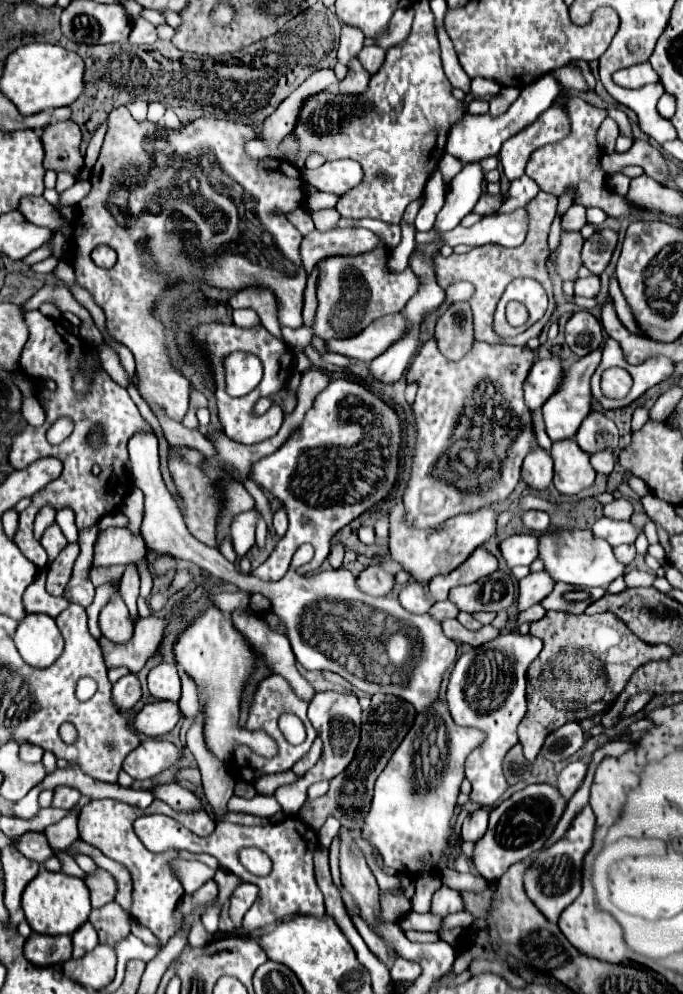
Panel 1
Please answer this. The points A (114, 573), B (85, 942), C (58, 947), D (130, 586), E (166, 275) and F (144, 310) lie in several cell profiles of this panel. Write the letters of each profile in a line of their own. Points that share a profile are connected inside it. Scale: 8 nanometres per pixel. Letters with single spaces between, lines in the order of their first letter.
A
B
C
D
E F

